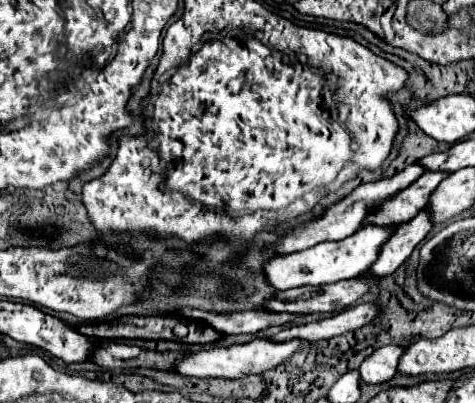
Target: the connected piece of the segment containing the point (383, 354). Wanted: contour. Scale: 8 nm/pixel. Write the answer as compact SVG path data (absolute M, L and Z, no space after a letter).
M387 345L387 347L377 349L359 367L363 381L365 383L389 381L397 373L399 359L405 351L407 351L407 347L401 347L401 345Z

